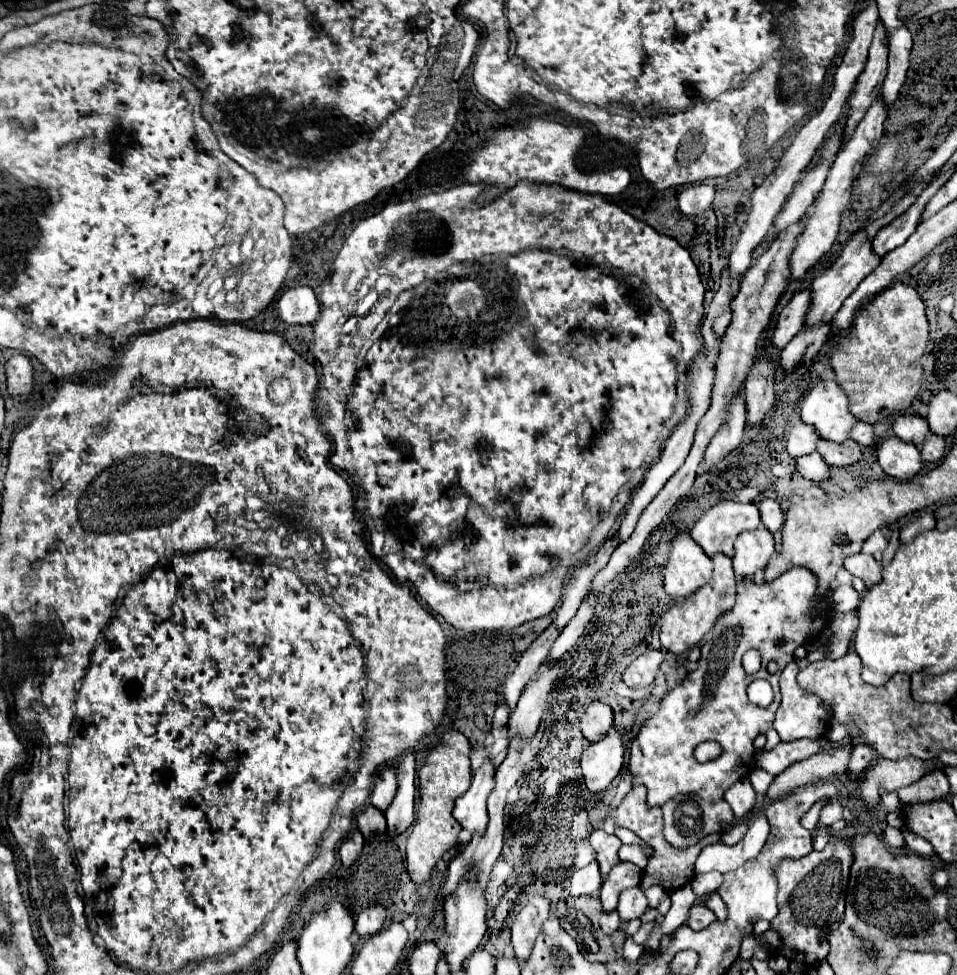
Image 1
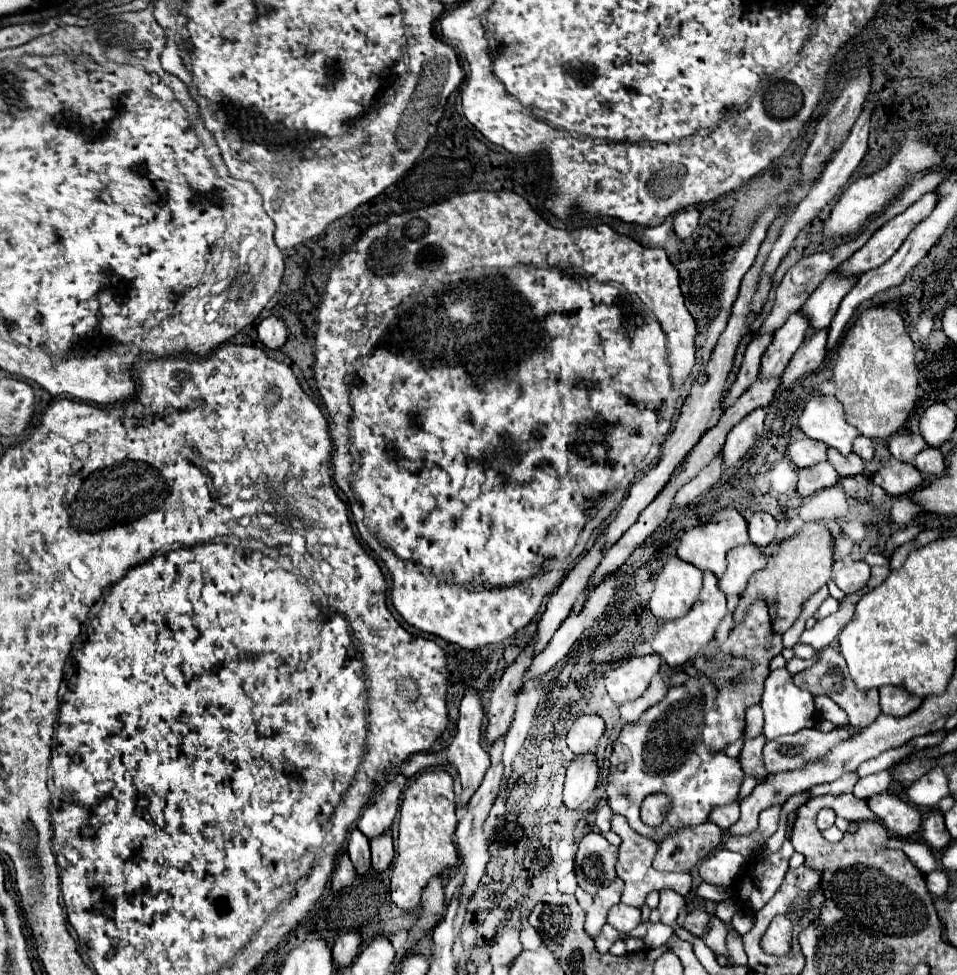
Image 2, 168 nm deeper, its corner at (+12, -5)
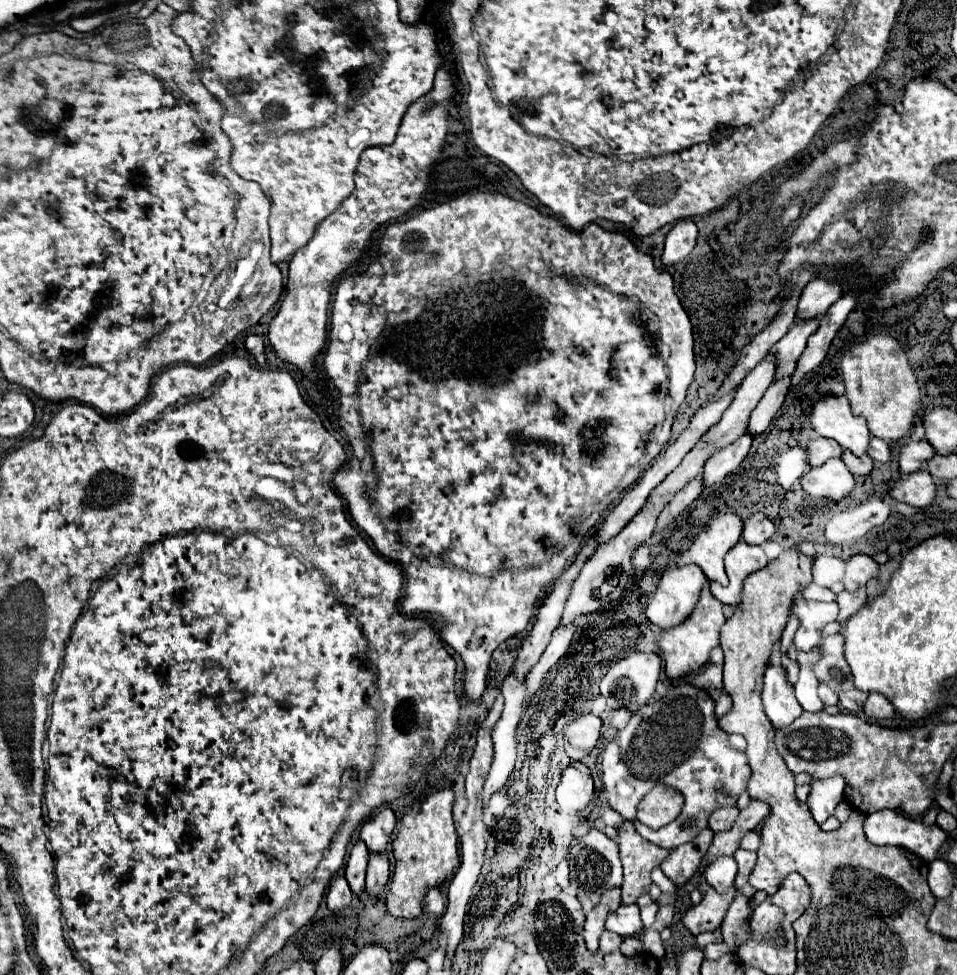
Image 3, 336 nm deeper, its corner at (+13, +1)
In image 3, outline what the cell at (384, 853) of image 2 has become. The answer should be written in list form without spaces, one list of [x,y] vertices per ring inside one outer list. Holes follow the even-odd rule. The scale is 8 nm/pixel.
[[[371,854],[369,856],[369,868],[367,868],[367,880],[365,880],[365,892],[369,896],[377,896],[385,890],[385,884],[389,880],[389,860],[385,854]]]

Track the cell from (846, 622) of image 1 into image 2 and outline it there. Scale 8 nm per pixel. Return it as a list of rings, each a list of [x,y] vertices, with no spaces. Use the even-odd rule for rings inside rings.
[[[818,654],[812,656],[810,660],[798,660],[798,658],[792,658],[792,660],[788,660],[788,666],[786,666],[786,668],[788,668],[790,674],[796,674],[796,672],[800,672],[800,670],[812,666],[812,662],[816,662],[816,658],[818,658]]]

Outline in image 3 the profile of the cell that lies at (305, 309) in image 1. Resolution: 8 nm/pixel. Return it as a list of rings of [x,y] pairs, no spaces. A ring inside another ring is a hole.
[[[249,334],[245,340],[245,348],[255,358],[257,366],[265,368],[265,342],[263,342],[263,338],[257,334]]]

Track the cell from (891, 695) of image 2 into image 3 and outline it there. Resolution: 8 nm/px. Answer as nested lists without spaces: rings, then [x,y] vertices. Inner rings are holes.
[[[873,692],[863,706],[863,714],[867,718],[873,718],[873,720],[885,720],[885,718],[895,716],[895,708],[893,708],[893,704],[887,702],[887,698]]]

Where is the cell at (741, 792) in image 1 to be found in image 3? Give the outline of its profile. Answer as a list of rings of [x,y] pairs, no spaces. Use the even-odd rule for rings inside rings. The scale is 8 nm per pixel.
[[[735,806],[731,808],[719,808],[711,814],[709,818],[709,828],[713,832],[723,832],[723,830],[731,830],[731,824],[735,822],[735,816],[739,814],[739,810]]]

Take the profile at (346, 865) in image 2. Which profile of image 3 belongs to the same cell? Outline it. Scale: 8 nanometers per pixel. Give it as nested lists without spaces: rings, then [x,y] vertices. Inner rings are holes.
[[[339,874],[339,876],[333,880],[333,884],[331,884],[329,892],[327,892],[327,906],[329,906],[333,912],[341,912],[343,908],[347,908],[347,906],[351,904],[351,900],[353,900],[351,888],[349,888],[345,876]]]

